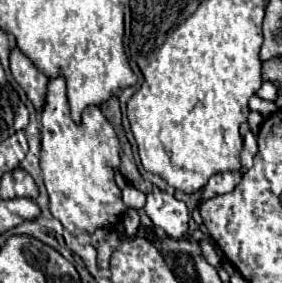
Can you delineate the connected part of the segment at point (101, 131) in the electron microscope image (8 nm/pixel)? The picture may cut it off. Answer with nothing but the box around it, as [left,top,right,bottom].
[41,75,127,235]

